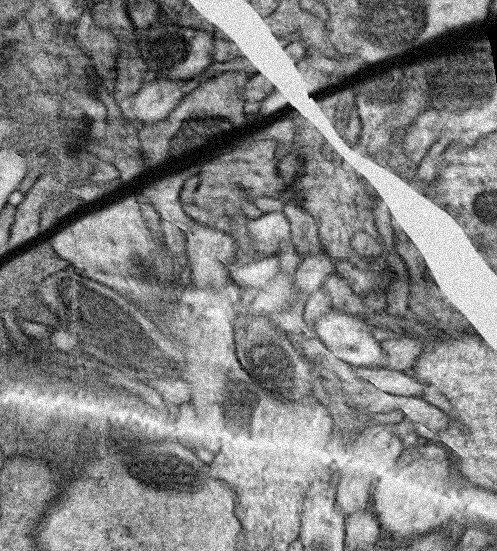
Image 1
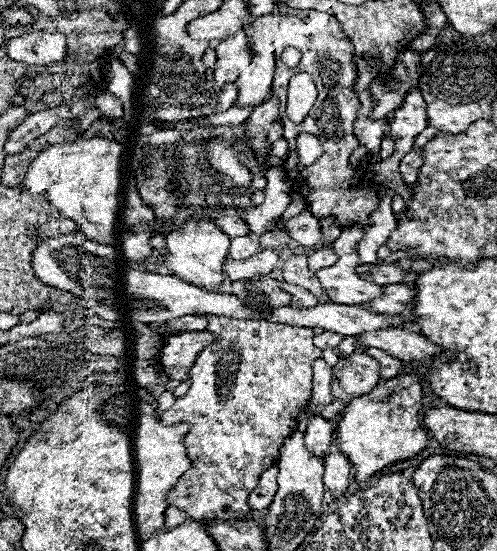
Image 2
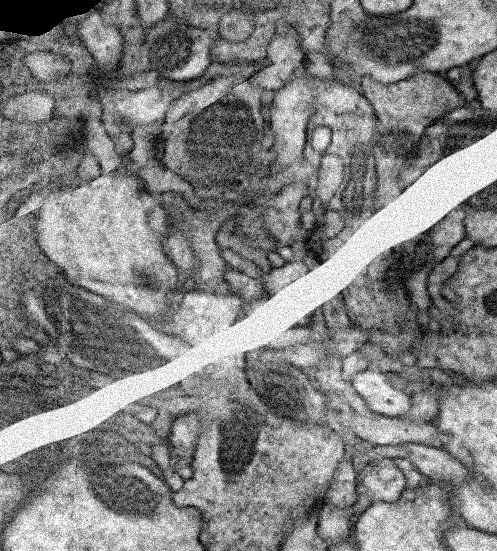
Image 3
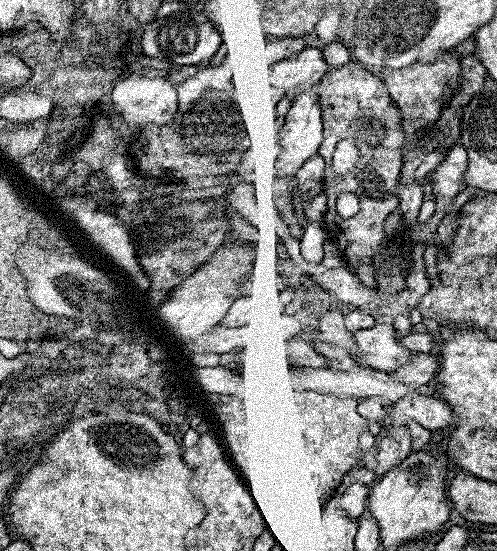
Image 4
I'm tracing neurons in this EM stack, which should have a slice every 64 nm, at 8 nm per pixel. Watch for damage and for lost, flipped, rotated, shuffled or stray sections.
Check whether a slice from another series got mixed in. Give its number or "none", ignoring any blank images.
none

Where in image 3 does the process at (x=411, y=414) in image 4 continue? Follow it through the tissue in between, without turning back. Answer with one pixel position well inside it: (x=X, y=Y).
(x=435, y=462)

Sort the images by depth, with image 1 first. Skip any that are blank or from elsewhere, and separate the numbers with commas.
1, 3, 2, 4

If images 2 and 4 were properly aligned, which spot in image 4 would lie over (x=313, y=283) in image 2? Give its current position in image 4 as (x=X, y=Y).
(x=352, y=347)

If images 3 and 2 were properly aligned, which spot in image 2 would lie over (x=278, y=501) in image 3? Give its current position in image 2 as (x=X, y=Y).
(x=265, y=410)

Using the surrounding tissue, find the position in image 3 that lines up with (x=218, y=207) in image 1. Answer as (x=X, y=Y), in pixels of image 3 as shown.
(x=248, y=255)

